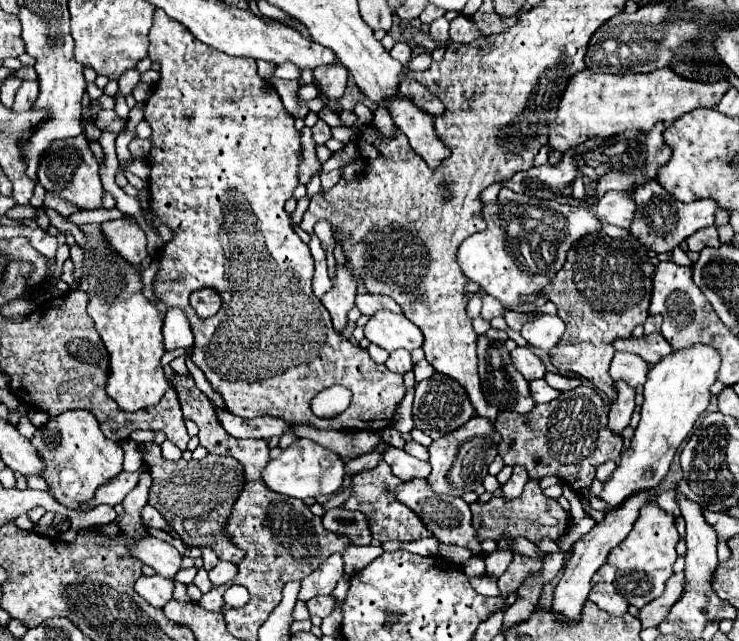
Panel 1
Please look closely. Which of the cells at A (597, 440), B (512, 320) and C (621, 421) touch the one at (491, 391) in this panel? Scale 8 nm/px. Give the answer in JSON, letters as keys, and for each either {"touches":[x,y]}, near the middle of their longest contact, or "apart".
{"A":{"touches":[518,413]},"B":"apart","C":"apart"}

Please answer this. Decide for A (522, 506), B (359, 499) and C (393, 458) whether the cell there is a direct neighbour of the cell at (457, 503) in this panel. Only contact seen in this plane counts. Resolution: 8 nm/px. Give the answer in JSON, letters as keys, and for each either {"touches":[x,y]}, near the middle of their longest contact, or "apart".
{"A":{"touches":[472,524]},"B":{"touches":[411,509]},"C":{"touches":[414,478]}}

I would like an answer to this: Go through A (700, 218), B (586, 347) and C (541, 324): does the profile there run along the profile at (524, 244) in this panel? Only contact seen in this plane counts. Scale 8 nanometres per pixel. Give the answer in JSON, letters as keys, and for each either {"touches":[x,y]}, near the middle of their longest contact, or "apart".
{"A":{"touches":[635,210]},"B":{"touches":[566,256]},"C":"apart"}

